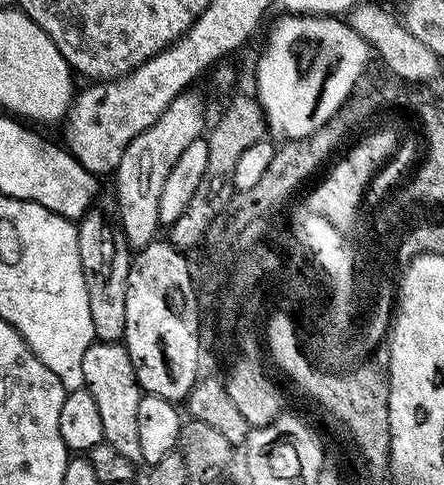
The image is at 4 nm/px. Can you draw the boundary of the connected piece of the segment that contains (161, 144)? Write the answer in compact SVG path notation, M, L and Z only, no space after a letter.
M183 93L175 97L166 112L151 127L144 129L144 133L136 136L128 149L124 149L124 157L120 157L113 194L116 196L122 232L131 248L147 247L159 238L160 192L164 189L164 181L168 181L172 165L180 161L180 153L184 153L192 141L203 138L207 130L206 111L198 104L197 97L190 94Z

